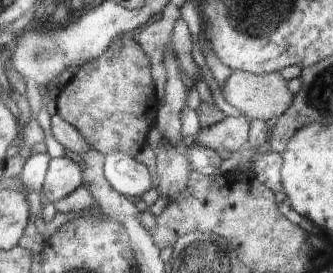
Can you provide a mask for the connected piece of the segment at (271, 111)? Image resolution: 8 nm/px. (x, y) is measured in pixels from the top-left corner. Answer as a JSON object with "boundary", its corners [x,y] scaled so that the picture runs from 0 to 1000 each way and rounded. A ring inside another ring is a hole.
{"boundary":[[[703,256],[685,282],[667,326],[676,366],[697,392],[718,399],[742,436],[757,443],[763,432],[778,440],[823,436],[841,429],[880,381],[886,348],[865,326],[865,293],[853,289],[841,264],[808,271],[760,271],[727,256]]]}

